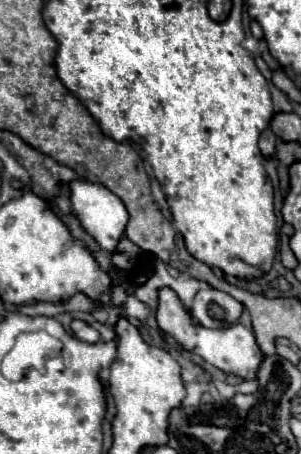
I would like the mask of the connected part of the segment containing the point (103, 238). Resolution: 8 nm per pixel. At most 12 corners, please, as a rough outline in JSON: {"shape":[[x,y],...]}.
{"shape":[[71,182],[83,228],[107,252],[129,220],[123,202],[101,184]]}

